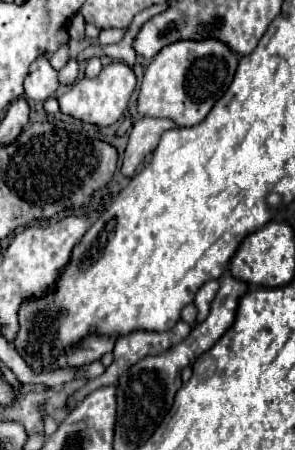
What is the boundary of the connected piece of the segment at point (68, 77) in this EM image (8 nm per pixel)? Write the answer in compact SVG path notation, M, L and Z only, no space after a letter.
M69 60L67 66L63 70L59 70L59 82L61 86L67 86L67 84L73 84L79 76L79 66L75 60Z

